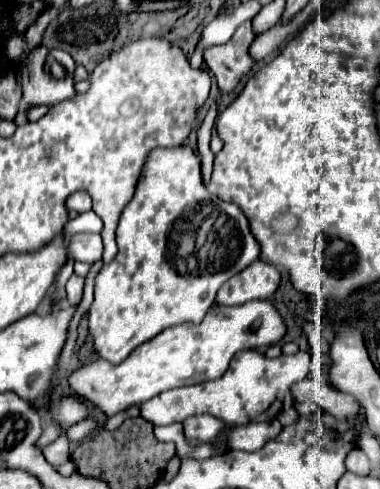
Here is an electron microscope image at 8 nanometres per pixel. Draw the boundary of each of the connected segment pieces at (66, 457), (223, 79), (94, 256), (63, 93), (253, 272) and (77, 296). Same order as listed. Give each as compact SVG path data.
M64 434L56 440L56 442L52 442L50 446L46 446L42 452L44 452L44 456L46 456L46 460L54 466L54 468L60 468L62 464L66 464L66 462L70 462L70 442L64 438Z
M243 24L234 32L234 36L220 46L208 46L204 50L204 62L208 70L216 76L220 92L232 92L242 76L246 76L254 62L248 56L248 46L254 40L252 26Z
M74 234L68 242L68 250L74 260L94 264L102 258L102 238L100 234Z
M36 48L30 52L24 68L22 68L22 104L20 110L28 110L28 106L40 104L56 104L62 100L72 100L77 95L72 78L56 80L48 72L44 72L44 60L48 56L46 48Z
M256 260L230 280L226 280L218 294L216 304L222 306L238 306L248 300L266 300L274 294L274 290L280 284L280 272L276 266Z
M72 274L68 284L66 284L66 298L68 298L68 304L76 306L80 300L82 300L82 286L84 286L84 278L78 276L78 274Z

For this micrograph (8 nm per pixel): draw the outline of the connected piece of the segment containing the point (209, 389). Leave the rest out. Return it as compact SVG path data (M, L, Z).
M238 352L228 366L228 372L220 376L220 380L208 380L208 384L194 384L172 388L162 392L160 396L140 405L140 415L154 424L172 424L184 422L196 414L210 414L228 426L244 426L250 422L262 422L276 418L282 410L282 402L294 382L304 380L308 376L312 362L310 352L296 352L292 356L268 358L262 352Z

